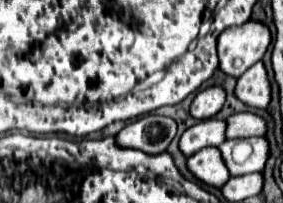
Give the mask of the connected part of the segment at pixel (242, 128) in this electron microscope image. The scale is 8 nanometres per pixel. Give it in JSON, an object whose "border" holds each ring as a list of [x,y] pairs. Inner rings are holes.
{"border":[[[239,112],[231,114],[227,120],[227,140],[233,138],[251,138],[265,136],[267,126],[265,120],[251,112]],[[259,132],[259,134],[257,134]]]}

